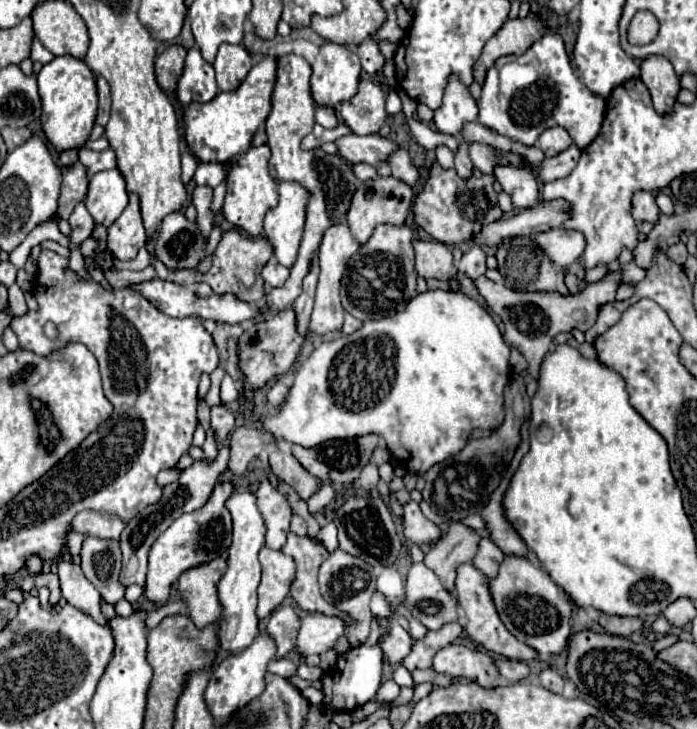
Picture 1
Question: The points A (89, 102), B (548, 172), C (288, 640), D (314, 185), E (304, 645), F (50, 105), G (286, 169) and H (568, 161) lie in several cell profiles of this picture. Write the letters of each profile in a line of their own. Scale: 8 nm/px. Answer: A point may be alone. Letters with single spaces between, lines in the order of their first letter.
A F
B H
C
D G
E

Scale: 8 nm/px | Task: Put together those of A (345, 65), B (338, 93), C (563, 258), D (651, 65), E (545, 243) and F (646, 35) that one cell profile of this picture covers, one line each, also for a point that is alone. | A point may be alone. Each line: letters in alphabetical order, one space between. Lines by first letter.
A B
C E
D
F

